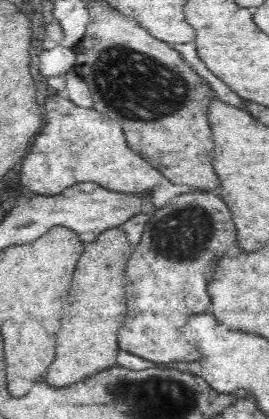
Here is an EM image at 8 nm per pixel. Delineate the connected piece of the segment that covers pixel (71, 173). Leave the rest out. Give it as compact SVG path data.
M57 93L44 99L45 127L35 137L35 143L29 155L23 159L21 165L21 185L27 187L25 193L36 195L57 195L75 183L93 181L109 191L126 194L153 193L161 181L161 174L155 167L151 167L141 156L137 155L127 145L123 129L117 121L109 119L104 113L96 109L75 105L64 95Z

